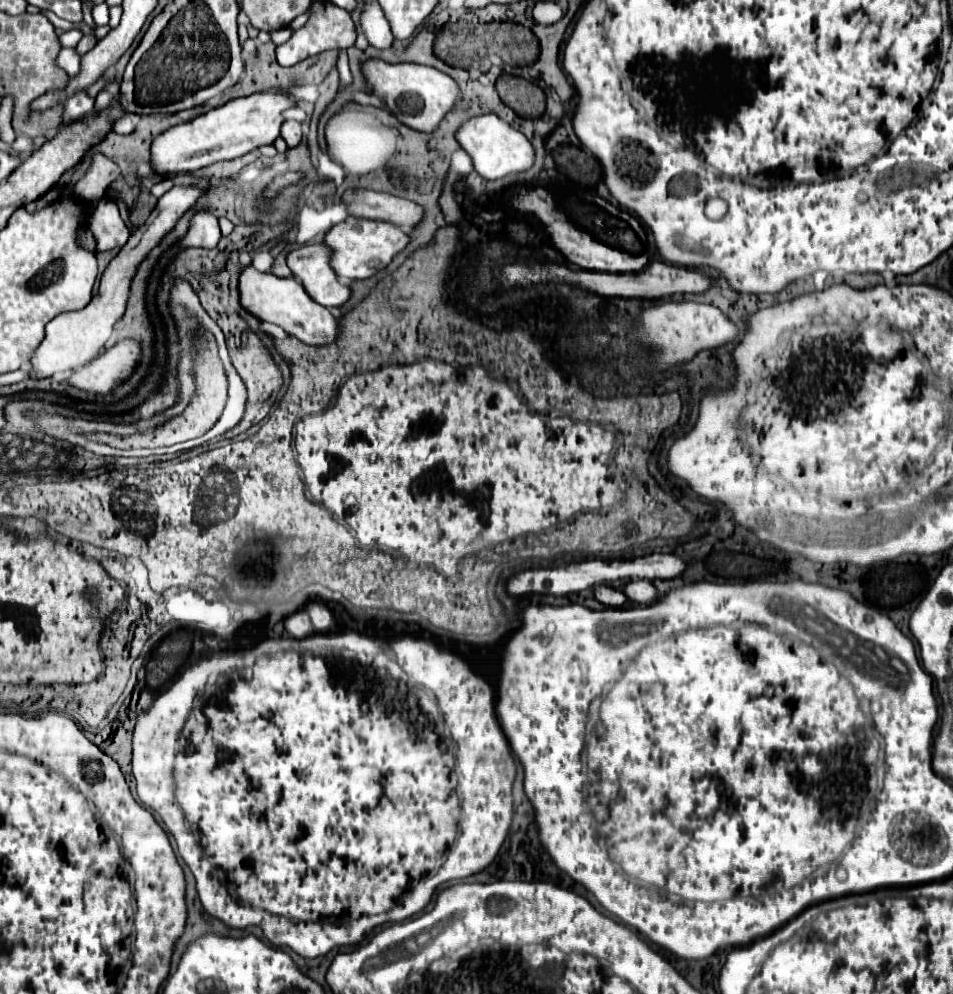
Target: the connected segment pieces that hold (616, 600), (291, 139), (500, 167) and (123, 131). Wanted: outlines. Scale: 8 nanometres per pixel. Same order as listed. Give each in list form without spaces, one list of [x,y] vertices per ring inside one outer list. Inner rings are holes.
[[[599,585],[595,587],[595,599],[601,601],[607,607],[625,607],[629,603],[627,595],[611,585]]]
[[[285,121],[283,127],[281,127],[281,137],[287,141],[289,149],[297,147],[301,143],[301,137],[303,137],[301,123],[299,121]]]
[[[483,115],[465,123],[457,131],[457,141],[471,155],[475,171],[487,181],[497,181],[507,175],[525,173],[535,165],[535,149],[529,143],[529,139],[515,127],[501,121],[497,115]]]
[[[125,115],[125,117],[119,117],[119,121],[115,121],[115,133],[119,135],[127,135],[127,133],[133,133],[135,131],[135,115]]]

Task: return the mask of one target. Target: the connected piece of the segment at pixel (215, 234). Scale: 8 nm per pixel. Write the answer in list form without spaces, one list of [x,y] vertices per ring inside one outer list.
[[[199,211],[191,219],[191,227],[185,235],[185,239],[179,241],[179,247],[201,247],[201,249],[215,249],[219,245],[221,231],[217,219],[209,211]]]

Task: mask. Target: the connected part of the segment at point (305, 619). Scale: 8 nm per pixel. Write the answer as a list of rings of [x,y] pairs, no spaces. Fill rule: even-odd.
[[[301,609],[301,611],[293,613],[291,617],[287,617],[287,619],[283,621],[283,625],[285,625],[285,631],[287,631],[293,639],[305,639],[305,637],[315,635],[313,623],[311,623],[311,619],[309,619],[309,615],[307,615],[305,609]]]

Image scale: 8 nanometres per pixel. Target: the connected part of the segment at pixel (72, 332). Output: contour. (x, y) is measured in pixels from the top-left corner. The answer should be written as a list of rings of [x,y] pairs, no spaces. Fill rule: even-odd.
[[[175,185],[171,191],[167,191],[159,199],[157,207],[151,211],[145,225],[139,229],[131,229],[129,241],[121,247],[117,257],[103,271],[99,293],[91,299],[91,303],[81,311],[61,313],[53,321],[47,323],[45,339],[41,341],[41,345],[35,349],[35,355],[31,357],[31,379],[47,379],[57,373],[61,375],[61,373],[67,373],[69,369],[81,367],[81,365],[89,363],[95,357],[95,353],[99,353],[107,345],[111,331],[113,331],[113,323],[117,319],[121,319],[125,313],[131,281],[133,281],[141,261],[169,231],[173,231],[179,217],[183,217],[197,203],[197,199],[203,197],[205,193],[207,193],[207,189],[199,187],[199,185]]]

